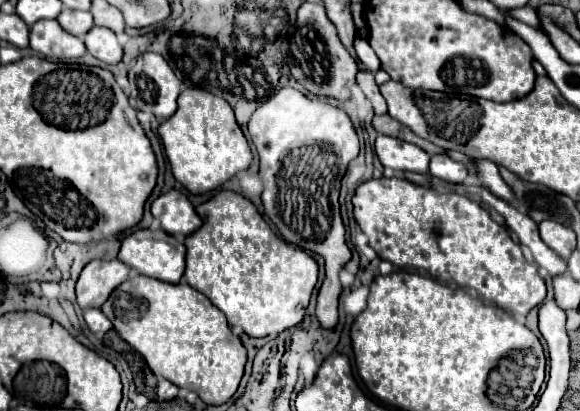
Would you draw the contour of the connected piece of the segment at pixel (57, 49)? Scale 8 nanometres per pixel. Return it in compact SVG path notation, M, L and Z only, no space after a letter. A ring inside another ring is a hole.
M39 20L31 26L31 50L43 54L49 60L71 62L85 54L81 38L65 32L57 20Z

